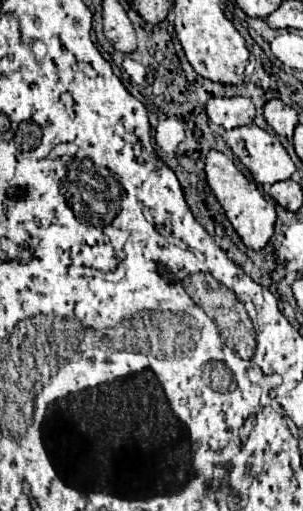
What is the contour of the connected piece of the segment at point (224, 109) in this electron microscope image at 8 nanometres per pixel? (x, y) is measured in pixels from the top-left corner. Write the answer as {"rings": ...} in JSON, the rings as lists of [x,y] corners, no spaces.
{"rings":[[[210,98],[206,104],[210,122],[224,126],[226,130],[252,124],[254,104],[250,98]]]}

